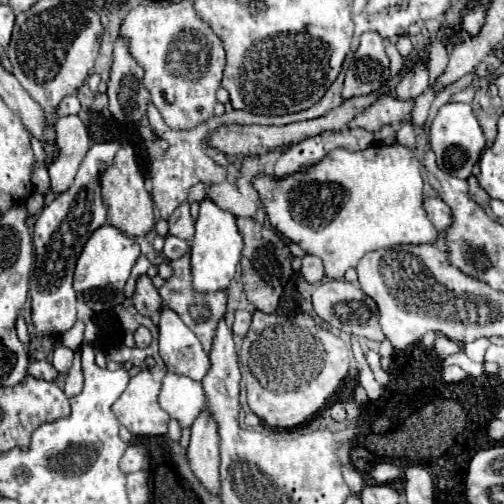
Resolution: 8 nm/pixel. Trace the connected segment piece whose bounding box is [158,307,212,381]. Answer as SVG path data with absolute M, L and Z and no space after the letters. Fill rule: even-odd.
M164 307L160 311L158 327L160 327L160 357L164 359L168 371L170 373L182 373L182 375L186 375L186 377L190 377L194 381L202 381L206 377L206 373L210 371L212 363L208 359L208 353L202 349L198 337L168 307Z

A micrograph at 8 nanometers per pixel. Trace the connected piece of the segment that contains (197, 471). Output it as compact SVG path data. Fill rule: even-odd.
M204 407L192 423L192 435L188 445L188 461L194 475L210 493L220 491L220 435L218 423Z

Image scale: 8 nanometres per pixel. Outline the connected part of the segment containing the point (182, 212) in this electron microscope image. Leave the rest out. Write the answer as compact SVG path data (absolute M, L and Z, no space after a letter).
M184 201L168 219L170 225L170 235L176 235L180 239L192 241L194 237L194 219L190 215L190 203Z

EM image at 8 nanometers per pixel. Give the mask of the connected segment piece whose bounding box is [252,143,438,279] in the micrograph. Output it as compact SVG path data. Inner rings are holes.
M402 143L394 145L372 145L364 151L346 151L334 149L308 173L300 177L288 177L288 181L272 181L272 177L256 177L254 187L258 189L264 211L276 231L280 231L290 241L298 243L308 255L316 255L324 261L324 271L328 279L344 279L344 273L350 267L356 267L358 261L376 249L386 249L394 245L420 245L436 241L436 227L430 223L422 209L422 175L416 149L410 149Z

